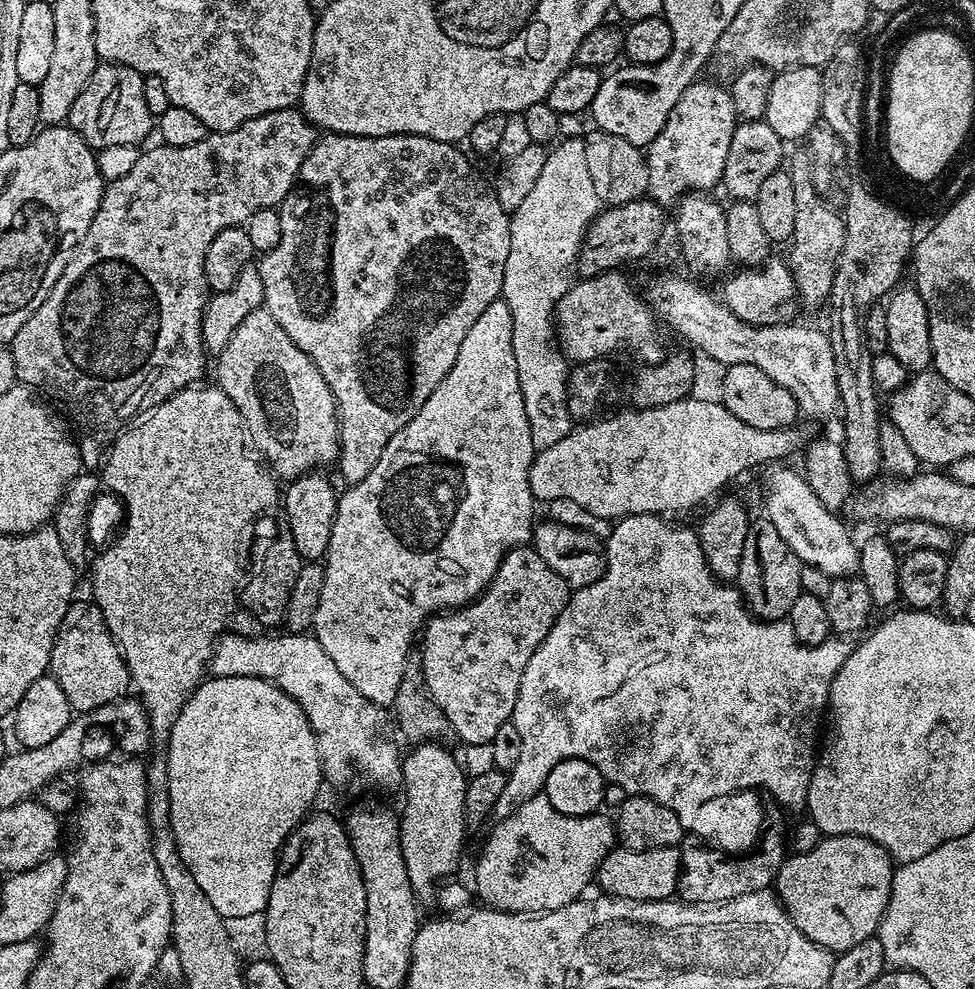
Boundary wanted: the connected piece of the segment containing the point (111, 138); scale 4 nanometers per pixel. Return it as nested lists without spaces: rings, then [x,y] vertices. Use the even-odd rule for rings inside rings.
[[[101,63],[86,82],[82,94],[74,98],[67,127],[73,128],[93,150],[143,145],[143,140],[154,132],[154,118],[150,110],[146,110],[146,98],[142,95],[143,85],[144,77],[134,69],[121,64]]]

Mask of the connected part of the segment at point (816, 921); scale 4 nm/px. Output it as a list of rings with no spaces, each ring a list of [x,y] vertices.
[[[824,836],[814,850],[798,852],[785,859],[776,875],[774,891],[790,919],[806,938],[833,954],[839,954],[877,935],[880,920],[888,908],[893,871],[892,857],[882,846],[878,846],[878,842],[861,836]]]

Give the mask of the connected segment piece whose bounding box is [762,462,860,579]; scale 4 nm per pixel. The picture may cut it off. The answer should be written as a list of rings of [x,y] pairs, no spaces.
[[[772,462],[763,469],[762,482],[766,490],[766,518],[777,527],[778,534],[785,539],[796,557],[803,565],[818,566],[820,570],[832,579],[844,579],[855,575],[860,569],[860,551],[853,542],[840,516],[829,511],[820,498],[811,490],[805,477],[797,470],[786,467],[785,463]]]

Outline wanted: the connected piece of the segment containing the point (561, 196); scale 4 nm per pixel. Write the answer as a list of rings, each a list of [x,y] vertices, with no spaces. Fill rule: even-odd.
[[[561,139],[547,153],[533,190],[523,199],[515,212],[510,216],[510,254],[506,254],[506,270],[502,278],[502,298],[510,306],[510,314],[514,322],[512,331],[512,349],[514,362],[518,362],[518,382],[522,386],[522,402],[526,406],[526,418],[530,422],[530,438],[534,438],[536,449],[554,446],[554,442],[562,442],[566,434],[574,427],[574,417],[569,408],[568,374],[569,361],[560,350],[555,333],[554,317],[556,302],[570,286],[568,267],[577,263],[580,245],[592,221],[600,215],[602,203],[594,190],[593,179],[590,178],[589,167],[586,166],[586,144],[583,139]]]

